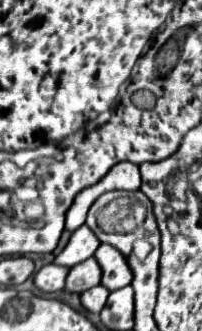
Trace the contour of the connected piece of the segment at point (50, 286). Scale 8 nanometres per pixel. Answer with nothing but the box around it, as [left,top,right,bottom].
[35,263,69,293]

